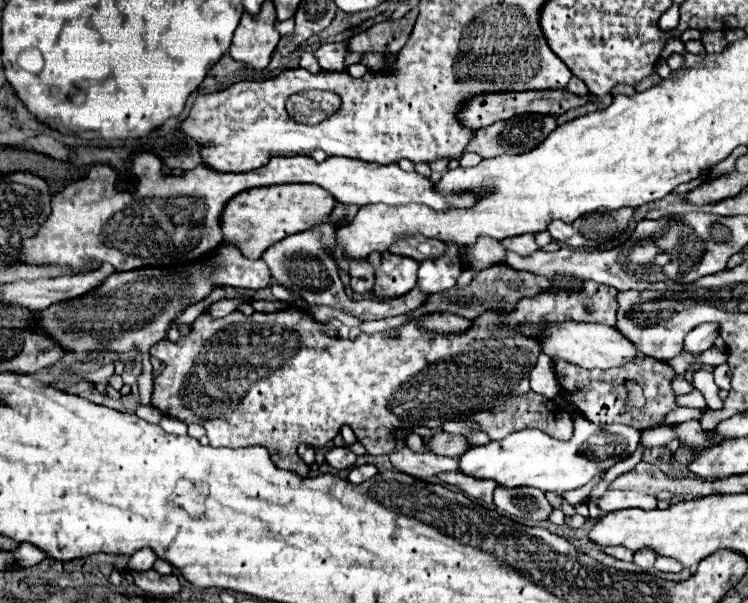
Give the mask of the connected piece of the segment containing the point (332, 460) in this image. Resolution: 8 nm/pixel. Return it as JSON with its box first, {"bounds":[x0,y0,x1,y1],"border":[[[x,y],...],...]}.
{"bounds":[324,446,356,470],"border":[[[342,446],[342,448],[328,450],[328,452],[324,454],[324,460],[326,460],[326,464],[330,464],[330,466],[336,468],[336,470],[348,470],[348,468],[354,466],[356,456]]]}

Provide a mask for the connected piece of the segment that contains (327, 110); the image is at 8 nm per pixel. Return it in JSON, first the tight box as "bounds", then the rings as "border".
{"bounds":[286,90,340,124],"border":[[[304,90],[298,94],[292,94],[286,102],[286,110],[290,118],[302,124],[318,124],[332,116],[340,106],[332,106],[332,102],[324,96],[322,104],[322,90]]]}

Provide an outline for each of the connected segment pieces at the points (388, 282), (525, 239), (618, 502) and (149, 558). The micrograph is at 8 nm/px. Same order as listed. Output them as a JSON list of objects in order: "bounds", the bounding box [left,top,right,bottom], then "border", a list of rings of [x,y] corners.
[{"bounds":[372,252,418,298],"border":[[[390,252],[382,254],[382,262],[376,270],[376,280],[372,286],[372,292],[380,298],[396,298],[406,294],[406,290],[416,286],[416,272],[418,272],[418,262],[406,258],[406,256],[396,256]]]},{"bounds":[502,234,538,256],"border":[[[522,234],[522,236],[514,236],[514,238],[506,238],[506,240],[502,240],[502,246],[506,250],[512,250],[512,252],[520,254],[520,256],[530,256],[532,252],[538,250],[532,234]]]},{"bounds":[596,490,656,512],"border":[[[606,490],[596,500],[596,506],[602,512],[614,512],[614,510],[622,510],[622,508],[644,508],[644,510],[652,510],[652,508],[656,508],[656,498],[654,496],[646,496],[646,494],[638,494],[638,492]]]},{"bounds":[128,548,156,572],"border":[[[142,548],[142,550],[138,550],[138,552],[134,552],[130,556],[128,568],[134,570],[134,572],[144,572],[144,570],[150,570],[152,568],[154,560],[156,560],[154,552],[150,552],[150,548]]]}]

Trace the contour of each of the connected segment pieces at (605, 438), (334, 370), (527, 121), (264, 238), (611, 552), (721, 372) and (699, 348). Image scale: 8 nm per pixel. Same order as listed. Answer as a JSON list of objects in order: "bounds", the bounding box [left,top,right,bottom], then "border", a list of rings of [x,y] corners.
[{"bounds":[458,414,640,492],"border":[[[572,414],[572,416],[574,416],[574,436],[568,442],[554,440],[538,430],[514,432],[502,440],[468,448],[468,452],[464,452],[458,458],[458,470],[472,478],[494,480],[496,486],[500,488],[532,486],[544,492],[548,490],[564,492],[564,490],[582,488],[596,474],[606,472],[618,458],[624,458],[626,452],[620,452],[620,448],[638,446],[640,434],[636,430],[620,428],[620,426],[606,430],[588,422],[580,414]]]},{"bounds":[150,308,540,476],"border":[[[298,308],[272,314],[254,312],[252,316],[236,310],[220,320],[210,318],[206,312],[200,314],[188,336],[174,344],[164,338],[150,348],[150,354],[164,362],[164,370],[154,378],[152,406],[180,422],[204,426],[210,446],[244,448],[258,444],[270,452],[278,468],[306,476],[308,466],[296,454],[300,442],[326,446],[342,426],[350,426],[368,454],[390,454],[396,446],[394,432],[398,430],[406,430],[412,424],[438,428],[448,420],[464,420],[478,410],[492,408],[504,396],[528,392],[528,376],[540,356],[538,342],[526,340],[526,336],[504,338],[502,348],[498,348],[496,340],[486,340],[484,332],[422,338],[418,320],[400,326],[398,338],[360,334],[356,340],[326,338],[312,330],[310,324],[316,324],[312,316]]]},{"bounds":[464,116,556,158],"border":[[[516,116],[514,120],[502,120],[474,132],[464,152],[476,152],[482,158],[494,158],[500,154],[524,154],[536,148],[556,128],[556,120],[550,116]]]},{"bounds":[220,184,336,260],"border":[[[283,184],[250,188],[230,198],[220,216],[224,244],[234,244],[246,258],[258,260],[274,242],[328,222],[336,200],[316,184]]]},{"bounds":[604,546,634,562],"border":[[[618,546],[606,548],[604,554],[616,558],[616,560],[626,560],[626,562],[632,562],[632,558],[634,558],[634,552],[630,552],[630,550],[626,550],[626,548],[618,548]]]},{"bounds":[714,364,732,390],"border":[[[720,364],[720,366],[714,368],[714,382],[716,382],[718,388],[730,390],[730,378],[732,378],[732,376],[730,376],[728,364]]]},{"bounds":[684,324,718,356],"border":[[[700,324],[684,338],[684,352],[698,356],[712,346],[716,336],[718,336],[718,324]]]}]

